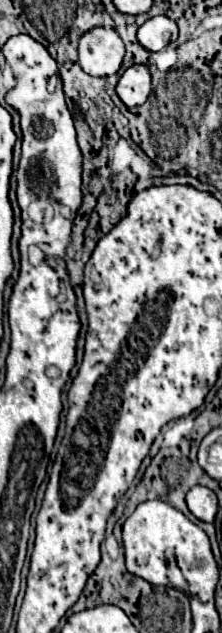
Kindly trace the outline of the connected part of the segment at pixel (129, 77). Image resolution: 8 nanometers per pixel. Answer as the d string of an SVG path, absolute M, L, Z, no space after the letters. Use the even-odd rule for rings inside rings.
M145 65L129 67L117 83L117 95L127 107L143 105L151 95L151 73L149 73L149 69Z

